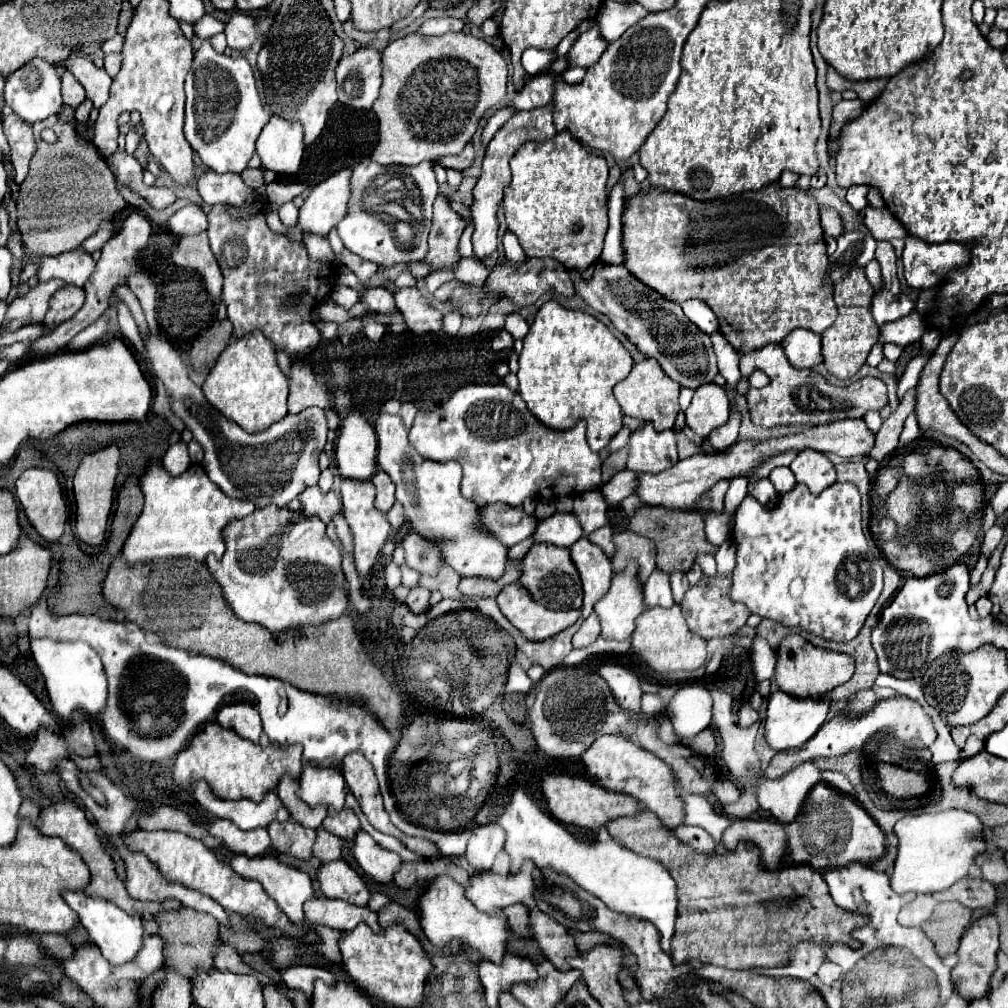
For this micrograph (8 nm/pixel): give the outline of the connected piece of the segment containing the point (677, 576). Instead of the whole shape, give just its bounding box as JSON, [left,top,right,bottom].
[671,572,689,604]

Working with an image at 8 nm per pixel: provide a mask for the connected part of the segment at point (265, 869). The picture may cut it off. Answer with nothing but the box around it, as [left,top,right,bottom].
[231,856,317,924]

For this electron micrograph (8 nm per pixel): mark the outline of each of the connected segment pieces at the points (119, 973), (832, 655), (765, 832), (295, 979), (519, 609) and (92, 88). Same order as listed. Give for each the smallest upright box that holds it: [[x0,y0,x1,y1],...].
[[113,920,165,982],[775,636,855,698],[723,820,787,870],[283,966,335,998],[497,584,579,640],[65,58,113,108]]

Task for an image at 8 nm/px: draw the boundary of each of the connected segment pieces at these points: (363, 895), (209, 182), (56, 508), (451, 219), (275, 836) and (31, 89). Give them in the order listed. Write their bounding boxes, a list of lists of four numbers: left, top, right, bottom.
[[317,860,371,906],[197,170,253,210],[17,468,67,542],[421,194,467,270],[269,818,315,860],[4,60,61,124]]

